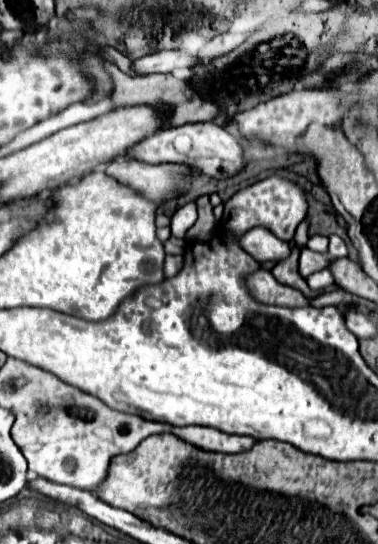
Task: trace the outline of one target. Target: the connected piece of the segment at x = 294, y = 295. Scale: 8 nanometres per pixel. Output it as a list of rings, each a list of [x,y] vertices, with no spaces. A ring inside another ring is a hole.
[[[256,270],[246,276],[246,288],[250,294],[264,304],[278,304],[278,306],[306,306],[306,296],[290,286],[276,282],[276,278],[268,270]]]

